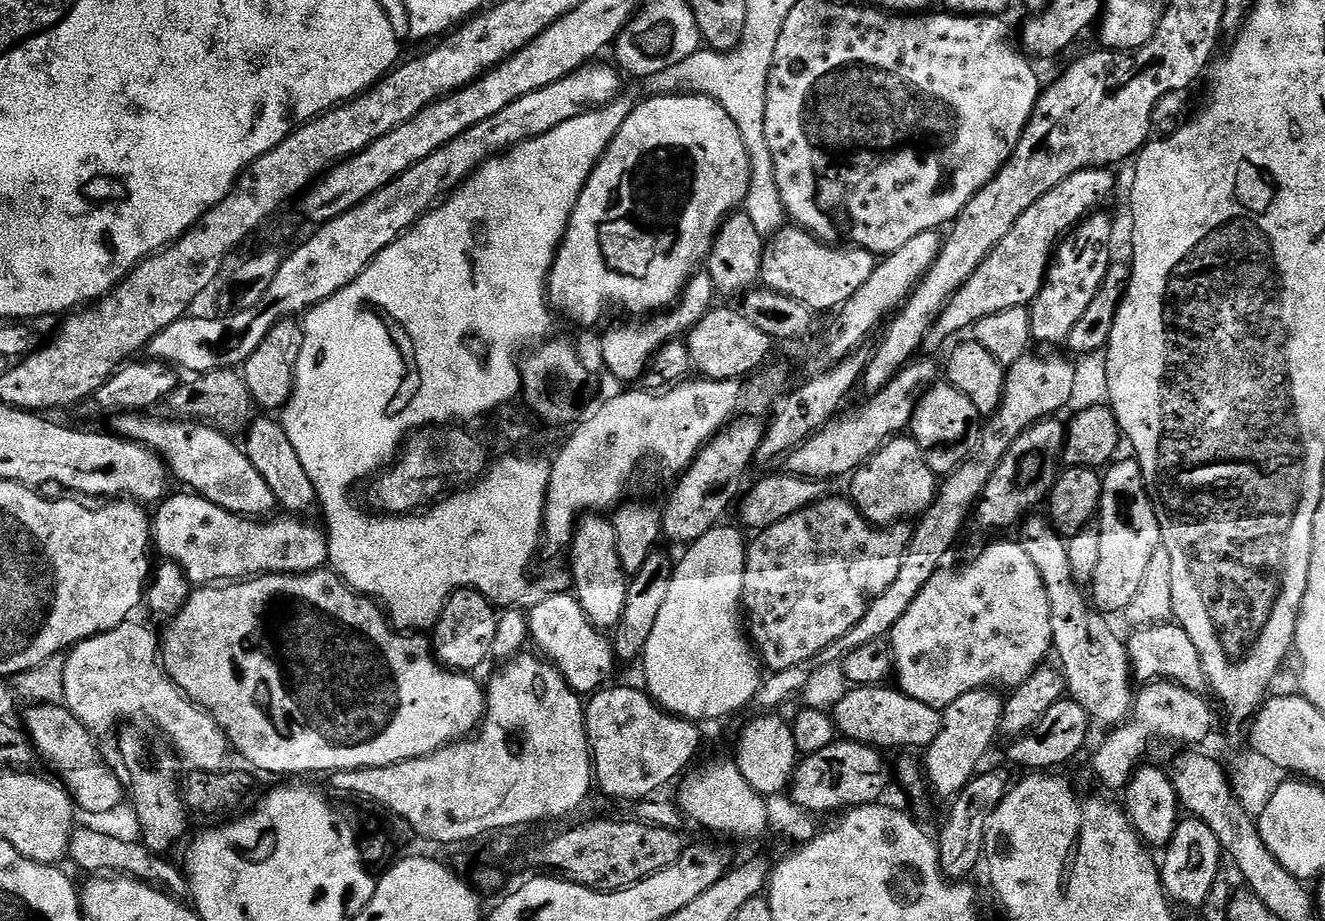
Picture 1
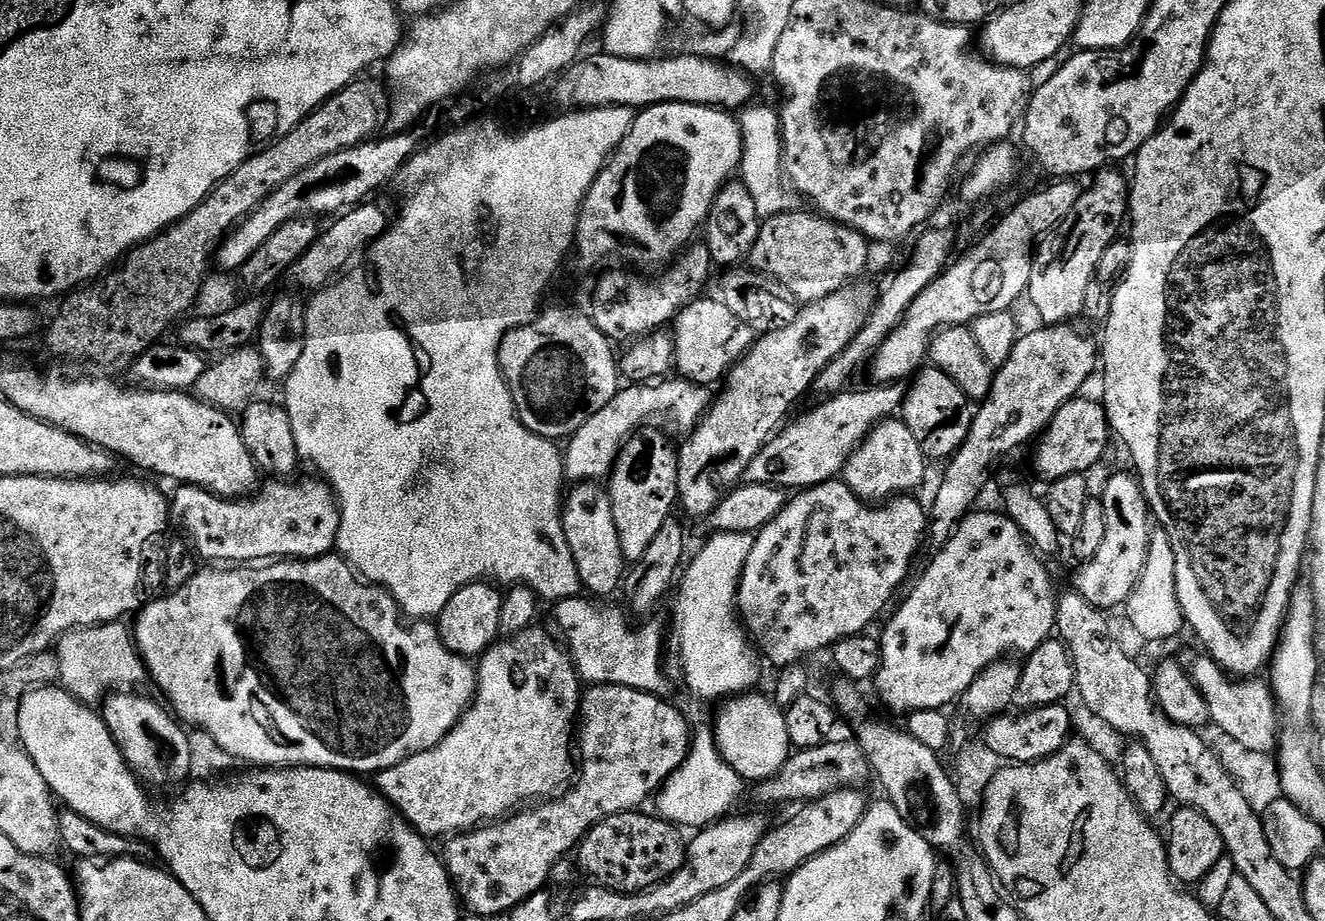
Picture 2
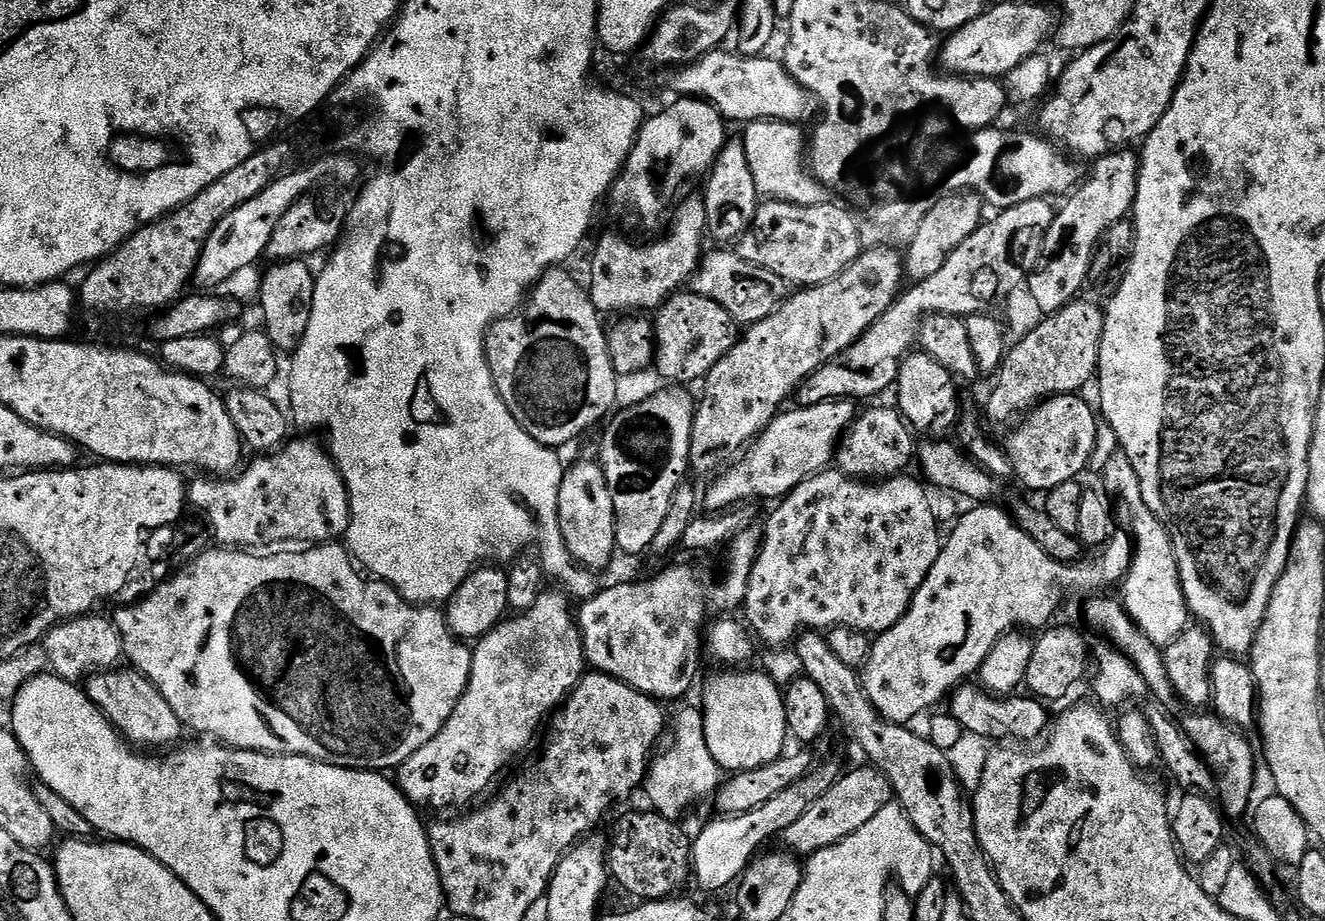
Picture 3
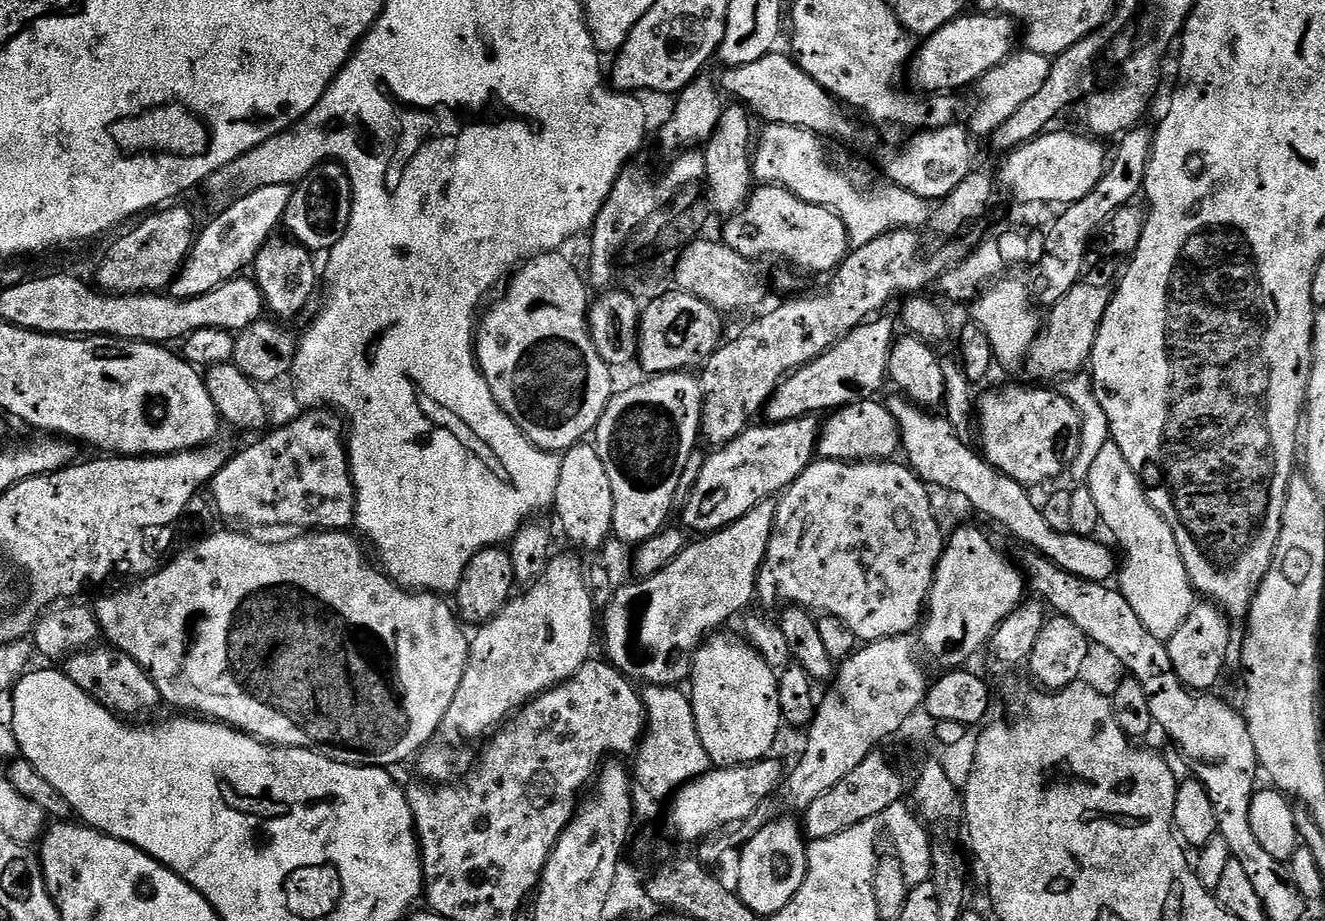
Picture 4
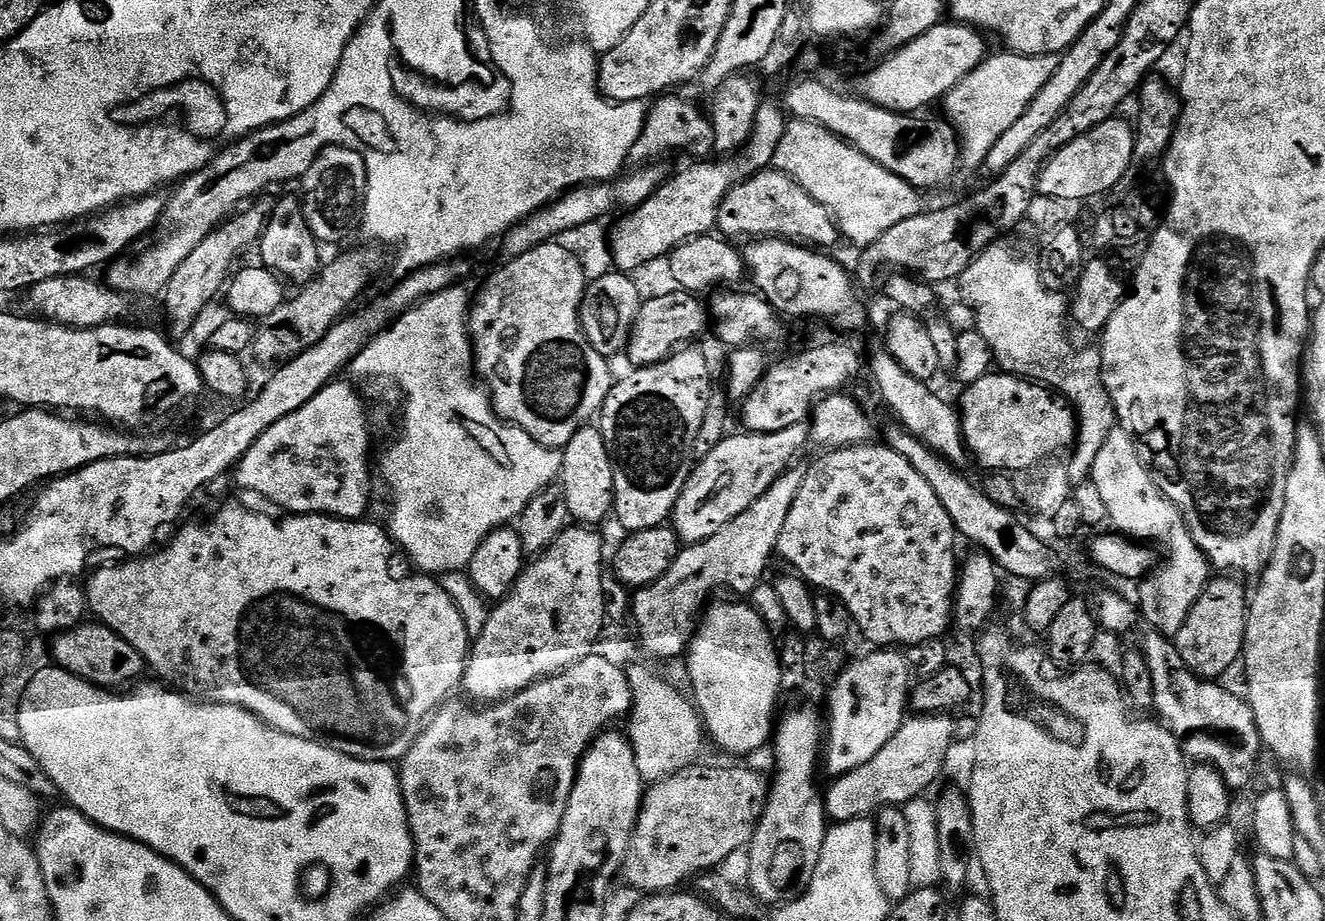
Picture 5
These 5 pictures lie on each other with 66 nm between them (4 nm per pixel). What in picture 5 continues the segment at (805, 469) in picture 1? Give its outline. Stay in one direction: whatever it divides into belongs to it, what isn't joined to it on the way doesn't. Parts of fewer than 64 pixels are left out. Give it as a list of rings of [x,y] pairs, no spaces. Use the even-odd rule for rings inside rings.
[[[807,423],[786,426],[786,430],[778,430],[774,434],[748,432],[743,435],[725,436],[720,445],[693,467],[682,494],[678,494],[670,524],[685,545],[697,544],[718,534],[726,522],[750,510],[750,506],[758,502],[758,498],[762,498],[770,486],[774,486],[776,479],[793,467],[795,460],[792,459],[810,444]]]

